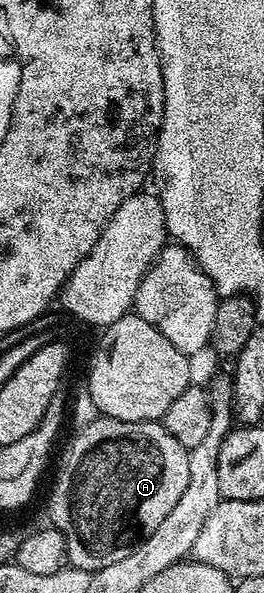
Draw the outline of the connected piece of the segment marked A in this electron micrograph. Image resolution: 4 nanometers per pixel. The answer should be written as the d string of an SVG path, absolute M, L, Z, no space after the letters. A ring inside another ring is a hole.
M96 417L93 423L88 423L76 435L76 440L68 447L64 455L64 464L60 467L60 476L56 479L56 488L52 491L52 513L53 527L64 535L64 550L69 564L83 571L93 573L102 570L106 565L113 565L114 562L122 560L122 557L130 555L131 551L144 539L149 538L154 529L170 515L174 505L186 490L186 483L189 480L190 461L188 460L189 448L178 445L170 433L166 433L163 422L153 421L150 423L131 423L130 421L118 421L117 419L105 419Z

